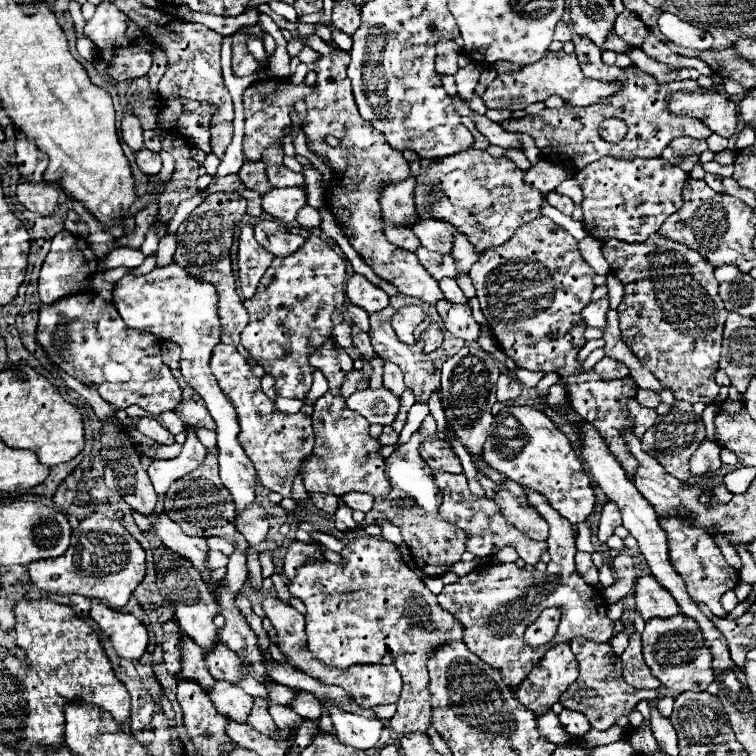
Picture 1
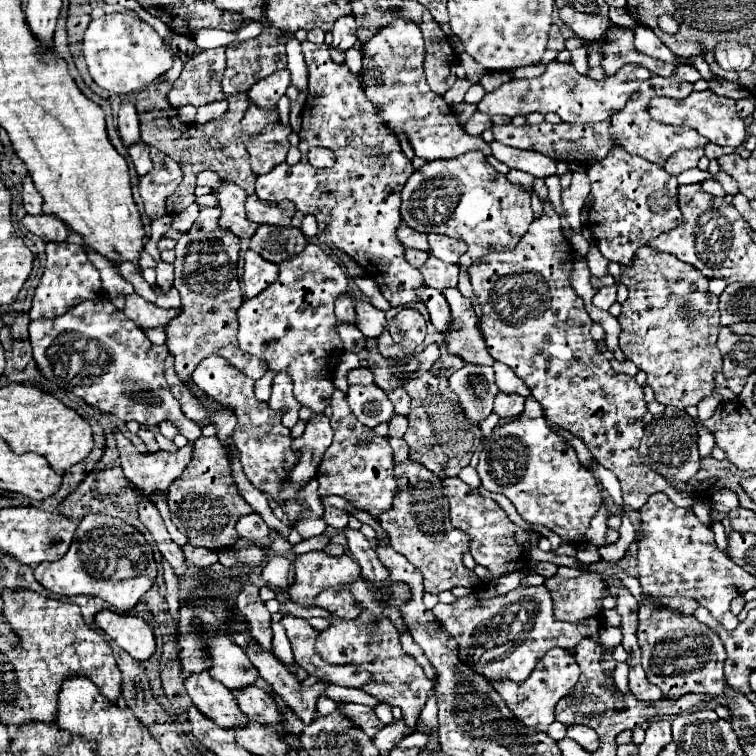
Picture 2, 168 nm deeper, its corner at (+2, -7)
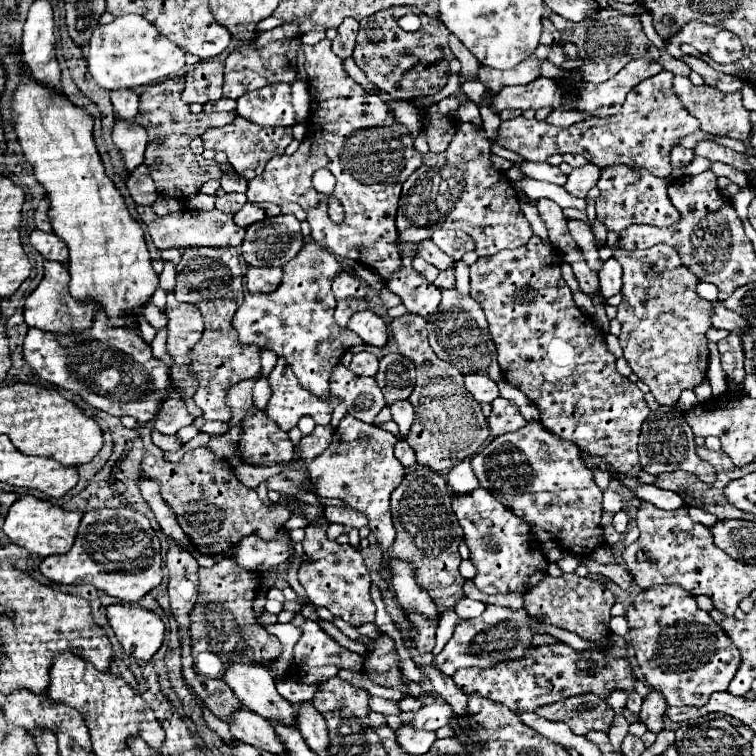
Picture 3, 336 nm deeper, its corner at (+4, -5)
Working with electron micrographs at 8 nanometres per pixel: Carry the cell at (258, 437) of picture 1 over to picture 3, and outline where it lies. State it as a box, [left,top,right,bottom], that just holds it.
[240,407,294,467]

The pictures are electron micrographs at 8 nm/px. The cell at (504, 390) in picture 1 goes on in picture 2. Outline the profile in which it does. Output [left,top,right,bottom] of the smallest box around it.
[494,393,524,417]

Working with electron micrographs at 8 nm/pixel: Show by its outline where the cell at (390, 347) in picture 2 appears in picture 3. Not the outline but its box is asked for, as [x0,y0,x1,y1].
[392,315,490,475]

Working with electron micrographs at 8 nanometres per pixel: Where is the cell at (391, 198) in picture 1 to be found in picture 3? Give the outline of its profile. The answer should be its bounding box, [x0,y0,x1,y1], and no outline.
[418,239,456,271]

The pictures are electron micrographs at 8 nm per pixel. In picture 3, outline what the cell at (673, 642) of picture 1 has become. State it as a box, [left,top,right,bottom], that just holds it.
[626,585,742,707]

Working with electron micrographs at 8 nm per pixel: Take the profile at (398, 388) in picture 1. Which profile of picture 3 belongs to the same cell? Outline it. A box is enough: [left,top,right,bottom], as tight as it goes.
[390,401,414,439]

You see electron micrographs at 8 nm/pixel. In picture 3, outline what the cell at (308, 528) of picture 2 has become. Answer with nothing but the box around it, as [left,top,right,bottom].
[298,523,374,627]

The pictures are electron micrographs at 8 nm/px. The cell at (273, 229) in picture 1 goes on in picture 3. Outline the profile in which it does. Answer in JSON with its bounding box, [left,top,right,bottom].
[242,215,302,267]

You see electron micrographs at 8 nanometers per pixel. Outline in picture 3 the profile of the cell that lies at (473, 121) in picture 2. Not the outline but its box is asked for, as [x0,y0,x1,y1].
[386,123,532,319]

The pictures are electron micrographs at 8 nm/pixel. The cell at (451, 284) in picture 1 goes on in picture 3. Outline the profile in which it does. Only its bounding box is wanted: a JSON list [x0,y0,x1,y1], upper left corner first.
[428,289,502,383]

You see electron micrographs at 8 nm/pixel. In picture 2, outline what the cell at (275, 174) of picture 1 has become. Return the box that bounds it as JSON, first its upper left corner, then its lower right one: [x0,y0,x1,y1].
[256,41,424,307]

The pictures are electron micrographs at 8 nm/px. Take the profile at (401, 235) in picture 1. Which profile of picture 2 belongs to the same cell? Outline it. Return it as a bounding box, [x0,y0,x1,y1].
[406,249,428,267]

